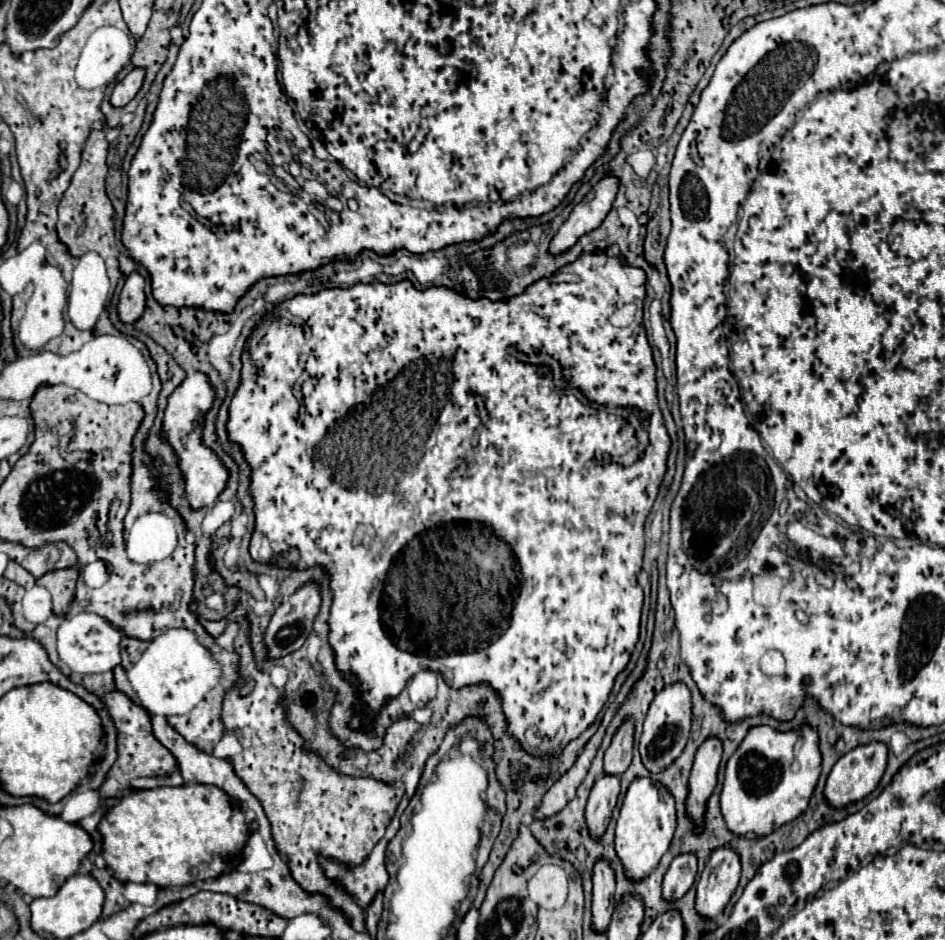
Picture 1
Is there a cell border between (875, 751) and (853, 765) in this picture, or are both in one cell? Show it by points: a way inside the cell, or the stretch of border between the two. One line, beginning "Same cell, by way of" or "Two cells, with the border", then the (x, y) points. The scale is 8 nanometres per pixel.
Same cell, by way of (873, 769)

